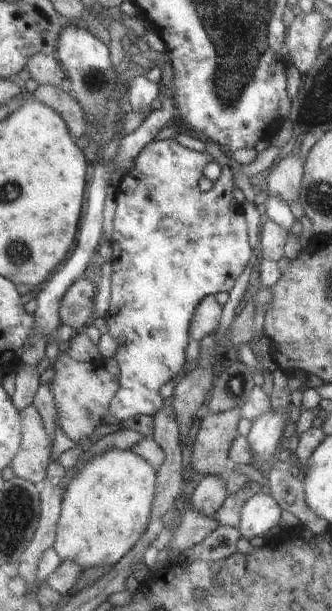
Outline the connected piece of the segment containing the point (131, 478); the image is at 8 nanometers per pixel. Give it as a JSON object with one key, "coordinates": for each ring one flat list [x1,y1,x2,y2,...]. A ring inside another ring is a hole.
{"coordinates":[[118,447,92,455,66,484,53,549,62,561,74,561,84,569,112,567,146,530,156,492,157,469,145,457]]}

